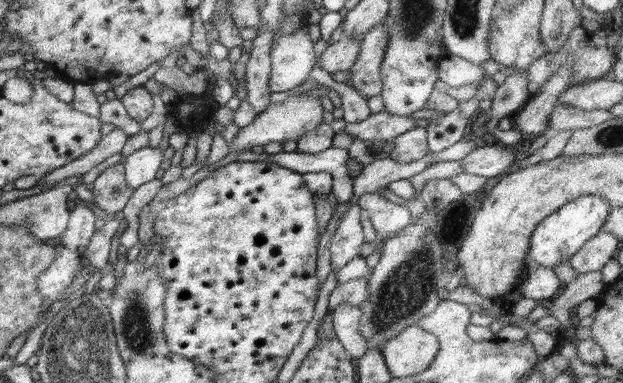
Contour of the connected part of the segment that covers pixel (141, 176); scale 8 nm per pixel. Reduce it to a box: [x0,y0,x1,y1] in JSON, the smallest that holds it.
[124,144,167,188]

